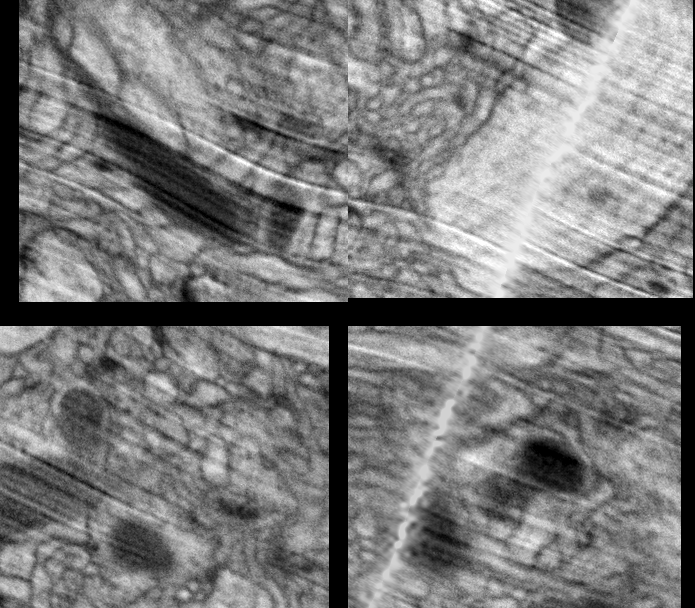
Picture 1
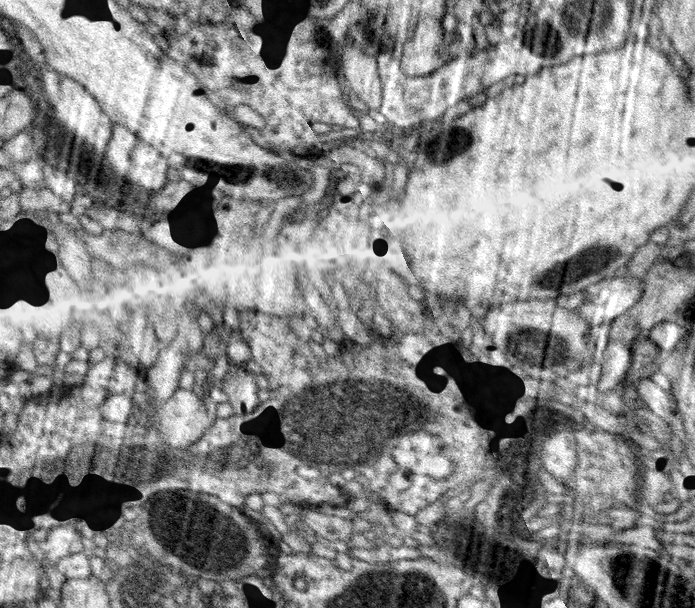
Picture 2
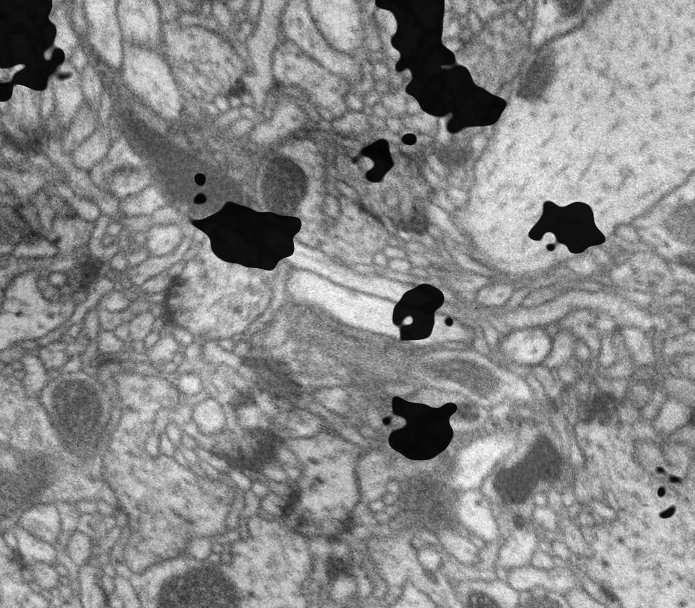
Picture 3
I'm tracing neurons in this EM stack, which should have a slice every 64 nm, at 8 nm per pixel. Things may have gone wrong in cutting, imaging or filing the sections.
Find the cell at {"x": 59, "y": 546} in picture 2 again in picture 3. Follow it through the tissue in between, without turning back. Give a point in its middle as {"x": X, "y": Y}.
{"x": 43, "y": 522}

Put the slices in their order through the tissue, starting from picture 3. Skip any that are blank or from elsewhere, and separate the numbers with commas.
3, 1, 2

